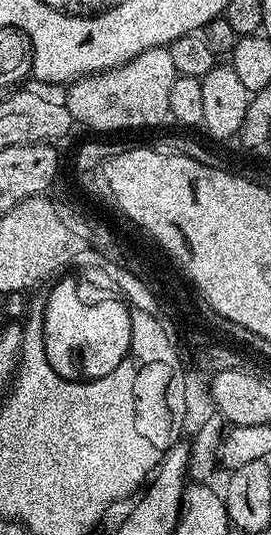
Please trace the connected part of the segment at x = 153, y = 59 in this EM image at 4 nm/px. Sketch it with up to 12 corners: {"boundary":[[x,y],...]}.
{"boundary":[[168,47],[68,85],[63,103],[97,132],[170,119]]}

